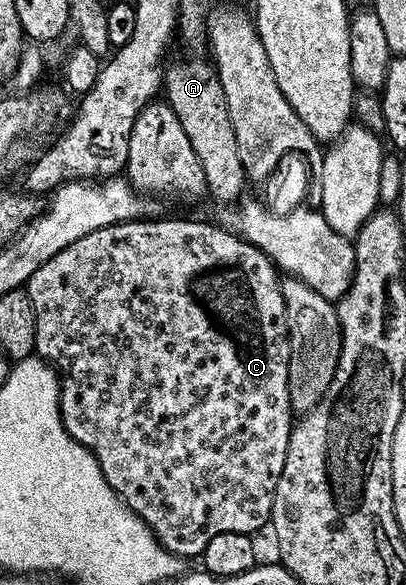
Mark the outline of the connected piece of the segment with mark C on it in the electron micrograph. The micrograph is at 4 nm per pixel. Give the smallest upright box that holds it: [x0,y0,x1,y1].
[27,218,295,560]

